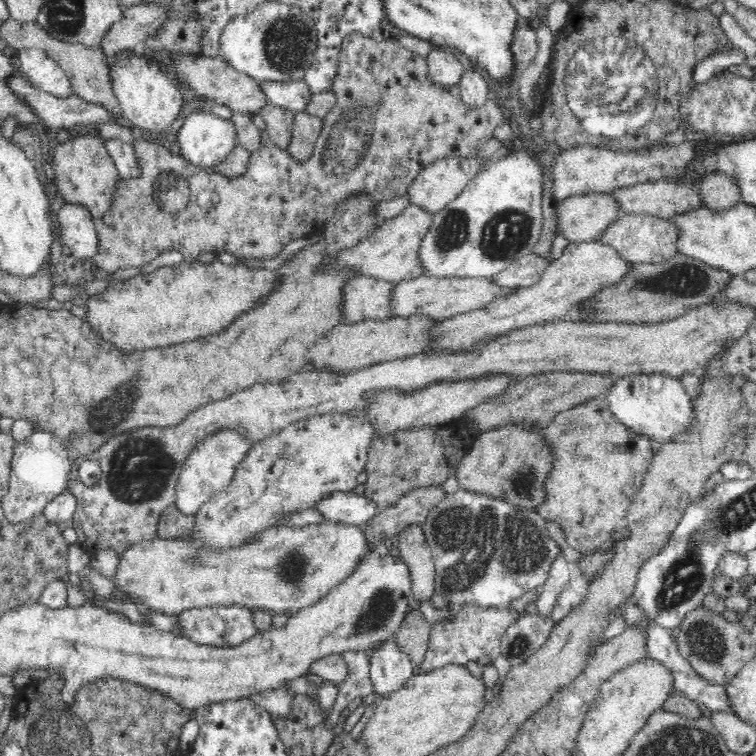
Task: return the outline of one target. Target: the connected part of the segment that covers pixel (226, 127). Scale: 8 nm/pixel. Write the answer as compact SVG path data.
M208 107L190 113L176 134L178 155L190 166L210 168L229 158L237 143L236 127L230 119L214 115Z

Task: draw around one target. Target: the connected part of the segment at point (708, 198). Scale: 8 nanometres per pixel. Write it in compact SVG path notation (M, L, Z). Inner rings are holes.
M710 172L698 183L704 206L709 209L727 209L742 201L740 186L728 174Z

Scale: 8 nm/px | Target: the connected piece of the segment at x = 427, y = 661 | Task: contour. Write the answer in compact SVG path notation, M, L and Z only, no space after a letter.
M464 604L454 609L453 619L442 620L431 628L429 646L423 661L418 665L421 672L429 673L447 664L466 665L474 661L480 666L492 664L501 655L505 633L520 617L515 610L507 607L485 608L480 605Z

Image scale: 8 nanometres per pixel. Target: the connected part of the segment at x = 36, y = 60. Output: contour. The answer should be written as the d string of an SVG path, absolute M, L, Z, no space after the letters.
M22 48L16 50L15 64L18 71L34 87L48 92L57 98L73 93L72 83L63 68L40 48Z

